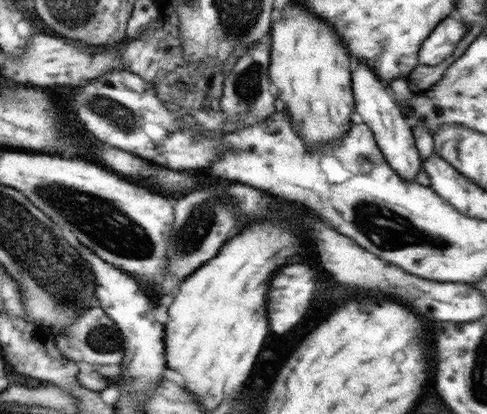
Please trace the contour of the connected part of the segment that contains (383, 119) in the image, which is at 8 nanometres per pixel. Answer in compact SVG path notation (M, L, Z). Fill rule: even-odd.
M360 60L360 64L352 64L352 66L358 66L352 70L351 74L356 112L362 117L362 122L372 129L378 148L390 167L402 179L414 181L422 168L422 160L420 152L416 148L413 127L407 122L400 105L393 96L390 96L390 84L388 81L378 78L372 72L372 68L368 68L366 60Z

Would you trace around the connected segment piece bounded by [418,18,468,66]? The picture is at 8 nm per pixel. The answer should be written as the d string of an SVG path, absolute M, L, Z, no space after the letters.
M446 18L444 22L440 22L440 26L436 26L436 30L422 44L418 52L418 64L426 66L440 64L442 60L452 55L466 32L468 32L468 26L464 22Z

